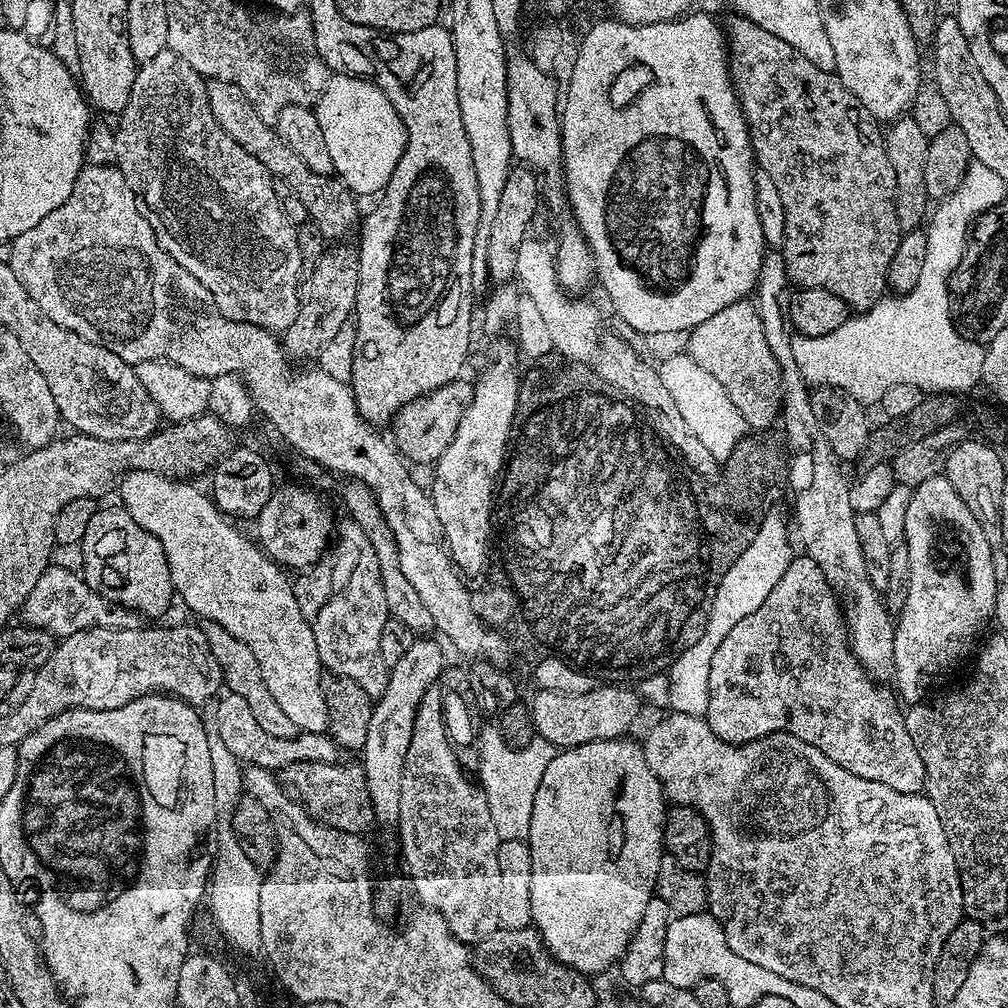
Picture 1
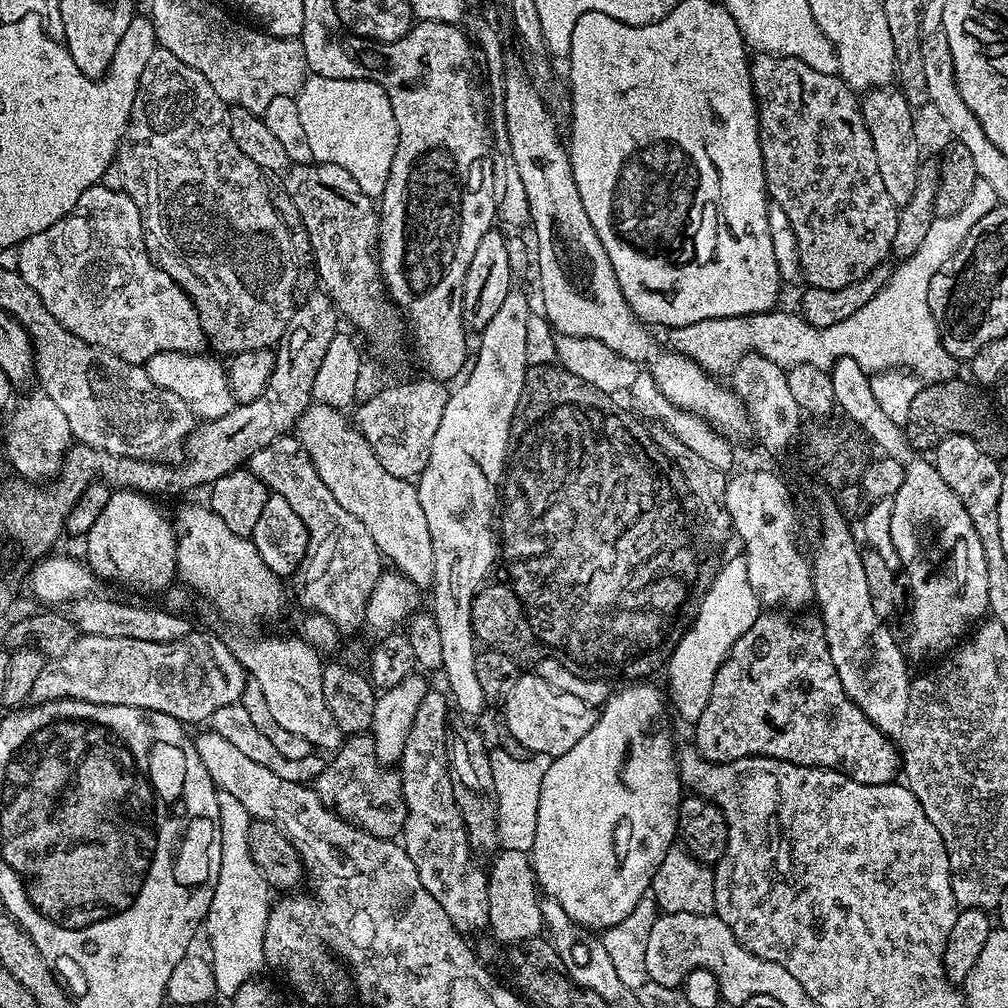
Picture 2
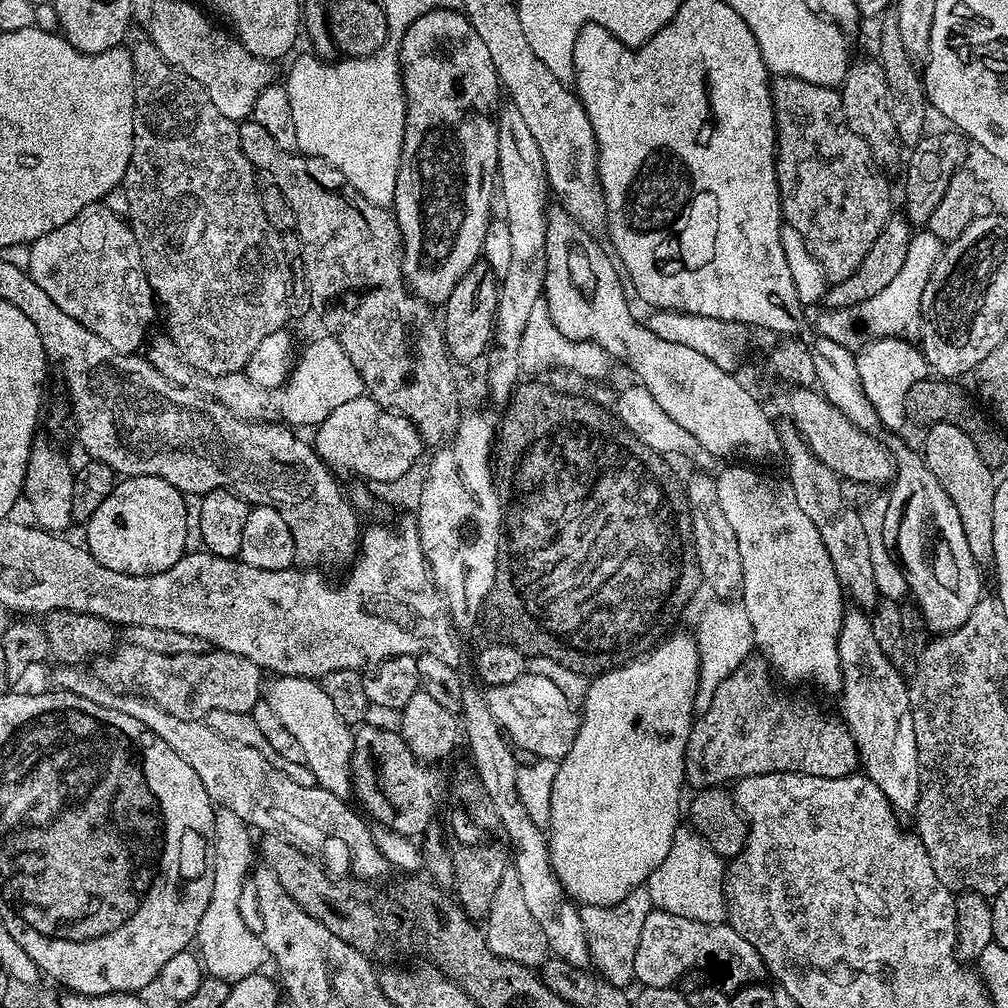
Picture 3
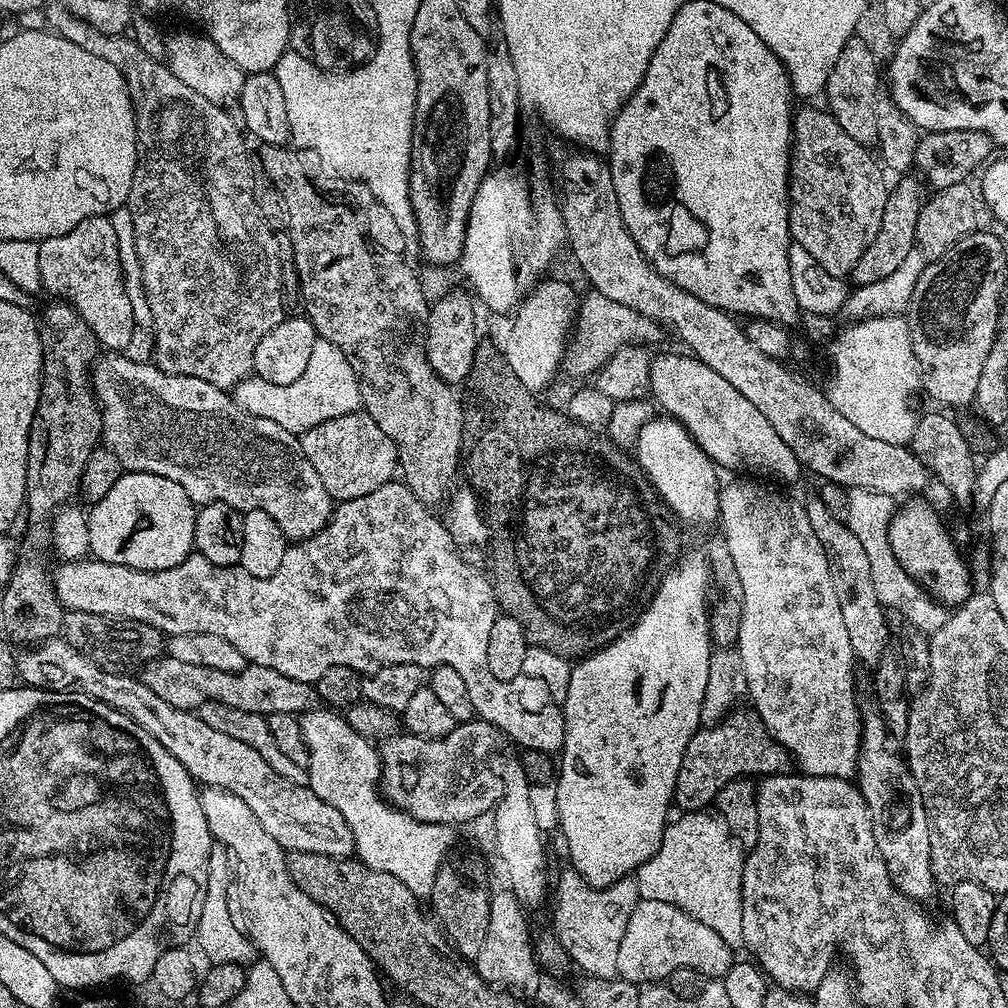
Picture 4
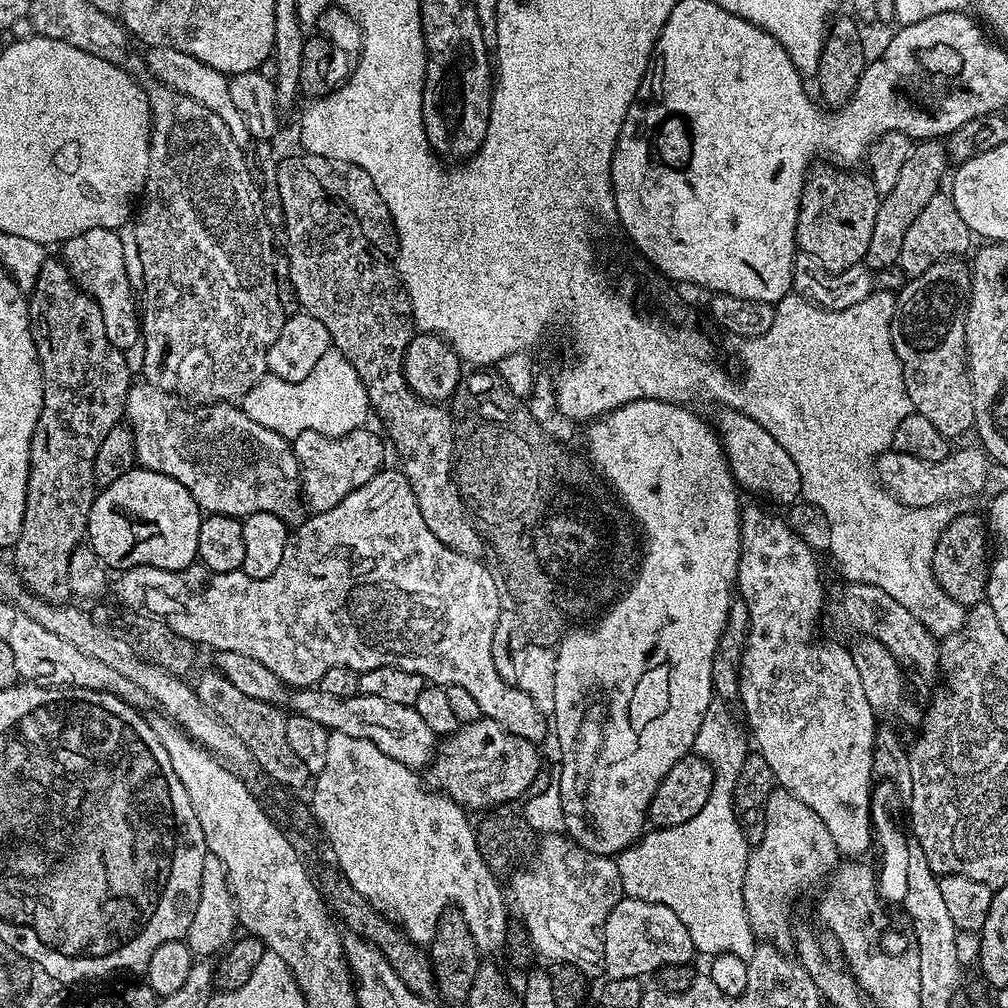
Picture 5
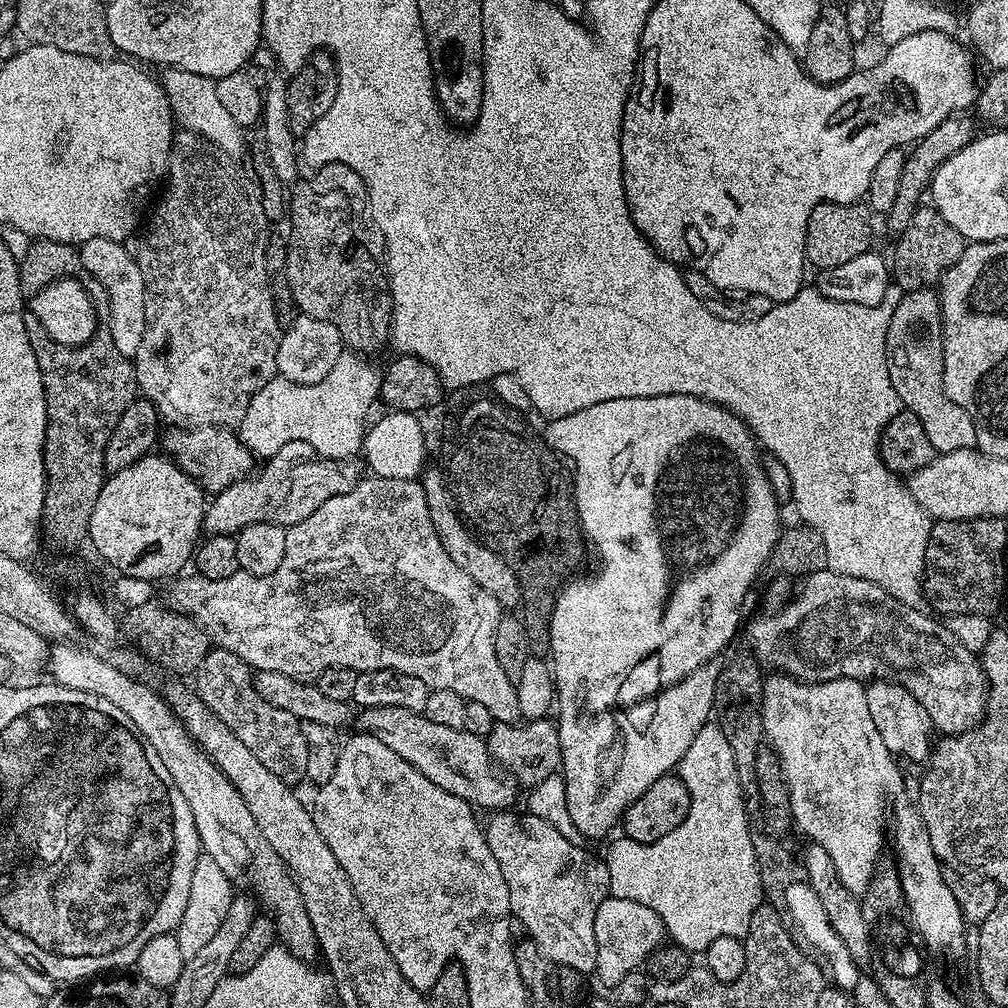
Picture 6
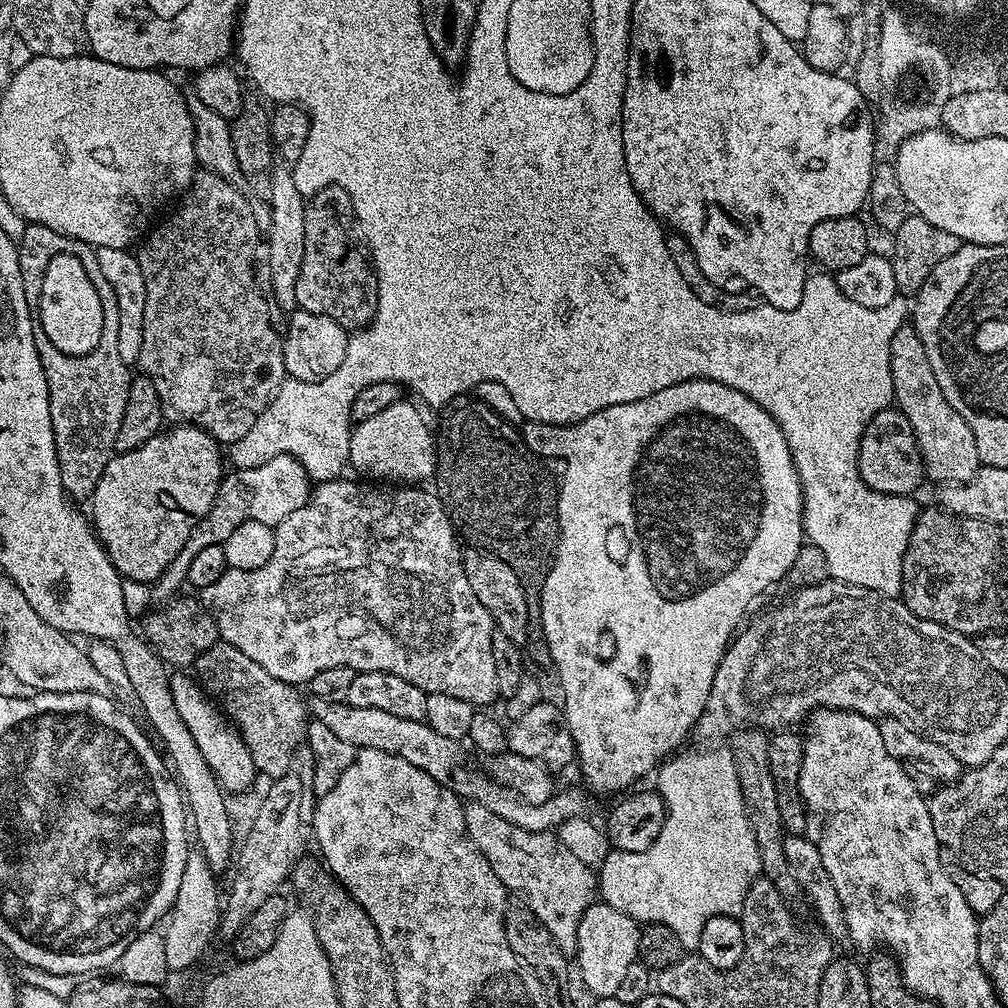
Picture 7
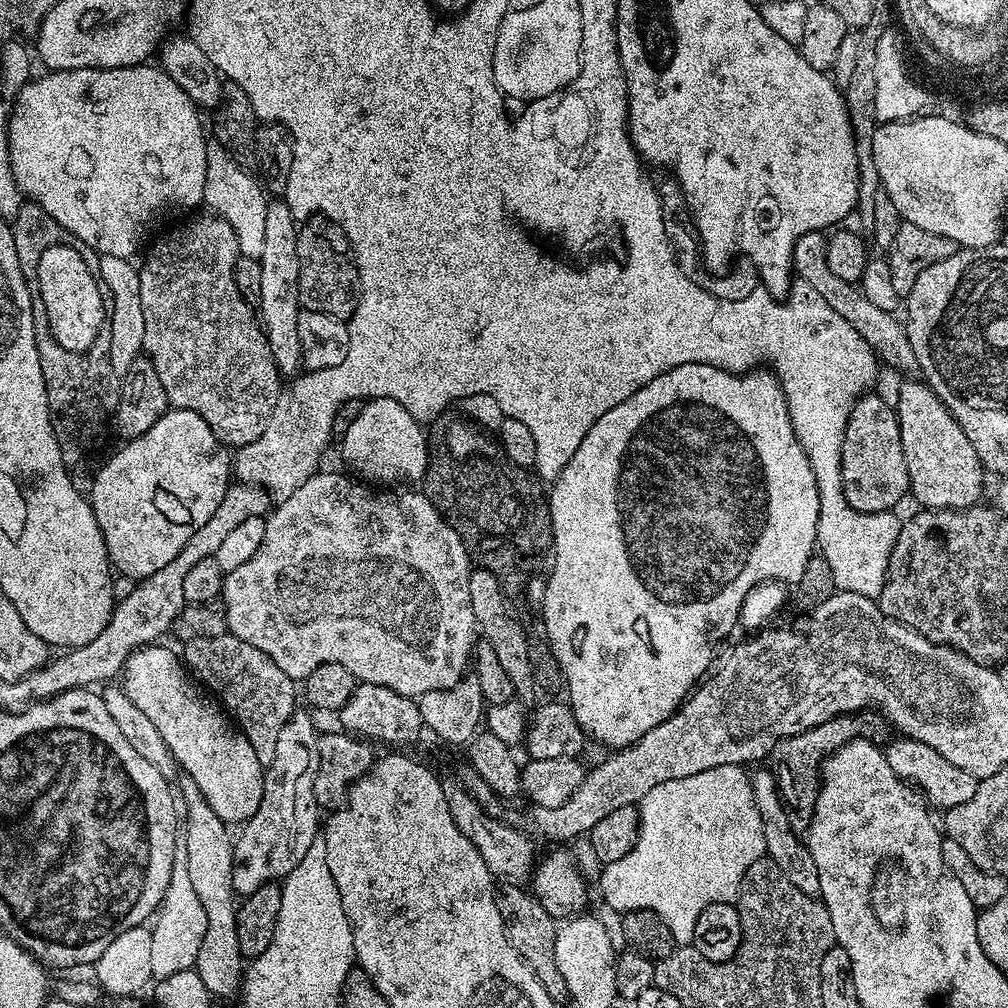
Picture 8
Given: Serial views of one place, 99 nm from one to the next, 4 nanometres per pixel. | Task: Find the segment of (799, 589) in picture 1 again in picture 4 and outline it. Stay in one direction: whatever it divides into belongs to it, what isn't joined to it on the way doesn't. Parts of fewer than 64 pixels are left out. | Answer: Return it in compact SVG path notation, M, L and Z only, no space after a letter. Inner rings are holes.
M733 711L723 722L701 727L690 738L676 779L674 804L677 809L680 807L681 813L691 814L707 809L715 801L718 790L731 780L779 776L789 771L788 753L769 736L755 711L747 711Z

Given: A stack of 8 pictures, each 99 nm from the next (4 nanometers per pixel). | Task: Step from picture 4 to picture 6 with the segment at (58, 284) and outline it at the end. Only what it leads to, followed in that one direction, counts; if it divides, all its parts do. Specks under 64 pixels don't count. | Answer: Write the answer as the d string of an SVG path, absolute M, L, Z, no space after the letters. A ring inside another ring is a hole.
M90 238L86 243L79 245L80 261L82 266L102 286L106 286L106 294L110 298L110 314L112 315L106 323L110 326L110 334L114 338L114 346L118 354L134 358L138 354L138 346L142 346L142 334L146 334L146 286L142 278L140 264L131 251L124 249L125 245L119 240L110 238Z

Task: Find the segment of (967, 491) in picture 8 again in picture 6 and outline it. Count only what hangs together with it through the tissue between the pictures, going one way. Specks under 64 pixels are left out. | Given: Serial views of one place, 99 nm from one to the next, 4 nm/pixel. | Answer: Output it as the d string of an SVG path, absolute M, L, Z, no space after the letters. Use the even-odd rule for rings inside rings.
M931 287L904 293L890 318L884 353L886 366L890 370L890 382L901 405L913 412L918 422L922 422L922 430L926 430L926 438L930 438L930 446L934 446L936 453L976 448L974 422L970 414L950 402L944 394L940 298Z

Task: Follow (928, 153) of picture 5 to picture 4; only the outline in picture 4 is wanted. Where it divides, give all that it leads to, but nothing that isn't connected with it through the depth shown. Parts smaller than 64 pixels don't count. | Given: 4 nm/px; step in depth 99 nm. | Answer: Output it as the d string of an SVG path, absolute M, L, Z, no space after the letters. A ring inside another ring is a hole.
M912 174L901 175L897 179L900 181L889 187L886 210L882 210L882 226L878 226L878 235L874 237L874 242L870 242L870 246L866 246L866 254L858 258L858 262L854 264L854 270L850 273L851 283L855 287L870 285L871 282L878 282L879 279L894 274L900 263L903 263L906 254L910 254L916 248L918 214L921 203L925 199L926 188L915 175L913 176Z

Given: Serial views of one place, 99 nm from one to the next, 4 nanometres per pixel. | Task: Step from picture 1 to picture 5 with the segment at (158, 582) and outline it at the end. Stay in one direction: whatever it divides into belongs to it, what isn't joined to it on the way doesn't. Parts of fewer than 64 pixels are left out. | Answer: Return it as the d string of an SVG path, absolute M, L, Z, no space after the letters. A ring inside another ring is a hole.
M133 466L129 472L122 474L122 478L118 478L118 482L105 484L97 491L96 500L90 506L86 540L97 559L109 569L154 566L162 570L182 570L197 563L196 551L201 519L202 509L198 502L194 502L190 490L182 486L182 482L149 468Z

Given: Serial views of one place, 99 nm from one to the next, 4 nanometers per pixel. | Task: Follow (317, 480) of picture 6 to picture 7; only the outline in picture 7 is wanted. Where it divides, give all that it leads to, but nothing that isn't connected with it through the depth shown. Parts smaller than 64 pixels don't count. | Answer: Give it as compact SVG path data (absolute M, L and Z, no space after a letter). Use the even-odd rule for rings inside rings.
M275 456L270 462L262 462L257 468L238 468L228 473L220 481L220 489L216 492L210 510L190 530L190 538L186 538L186 546L178 550L178 558L166 566L166 570L154 582L154 596L160 602L175 597L180 587L185 587L190 562L206 546L223 544L242 522L266 522L273 526L281 524L294 510L308 503L310 495L310 477L308 471L293 456Z

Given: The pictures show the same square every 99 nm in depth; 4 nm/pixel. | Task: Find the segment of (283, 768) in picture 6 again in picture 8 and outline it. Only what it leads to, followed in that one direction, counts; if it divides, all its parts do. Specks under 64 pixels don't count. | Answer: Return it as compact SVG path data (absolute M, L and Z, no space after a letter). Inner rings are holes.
M231 634L214 638L194 638L187 641L183 648L182 660L189 673L209 693L214 694L215 699L226 709L227 715L238 725L239 731L244 733L250 746L254 746L254 750L258 754L258 762L267 766L274 758L274 750L278 750L278 734L282 730L282 726L286 726L288 719L298 711L297 681L291 680L286 673L278 670L278 666L274 666L272 659L266 654L262 654L262 650L258 650L258 646L254 646L250 642L242 642L242 638Z

